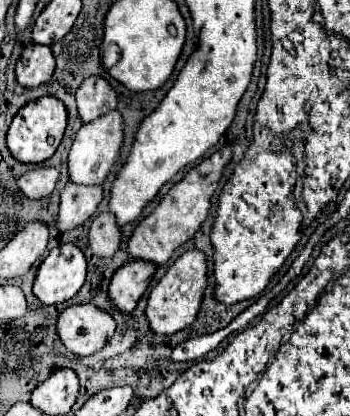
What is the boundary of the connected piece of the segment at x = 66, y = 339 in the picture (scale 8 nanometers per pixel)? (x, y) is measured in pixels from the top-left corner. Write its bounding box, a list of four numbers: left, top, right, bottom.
[57,305,115,355]

